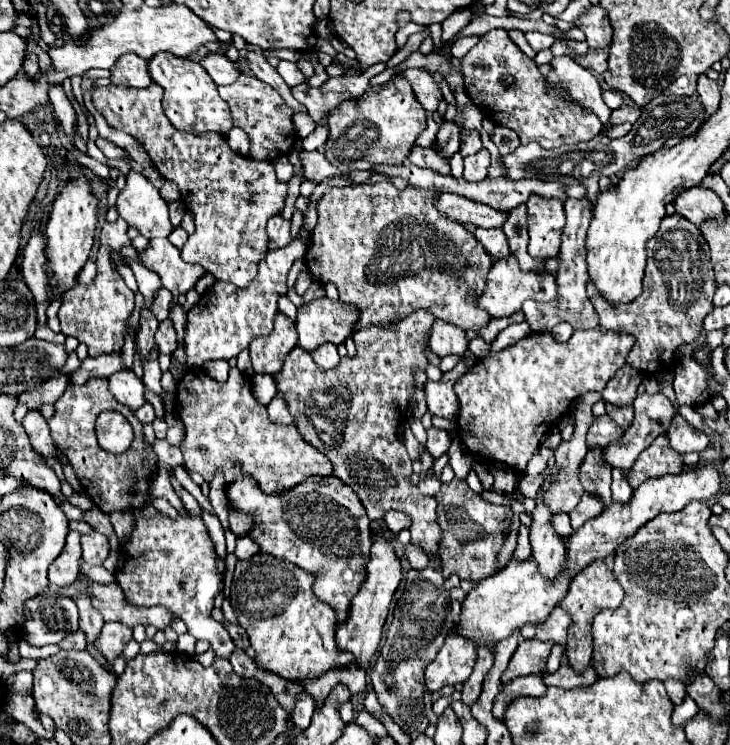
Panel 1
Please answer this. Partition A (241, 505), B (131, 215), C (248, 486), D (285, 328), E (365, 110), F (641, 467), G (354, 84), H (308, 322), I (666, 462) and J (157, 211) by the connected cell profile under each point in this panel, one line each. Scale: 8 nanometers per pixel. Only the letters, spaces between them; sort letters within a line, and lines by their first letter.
A C
B J
D
E
F I
G
H

